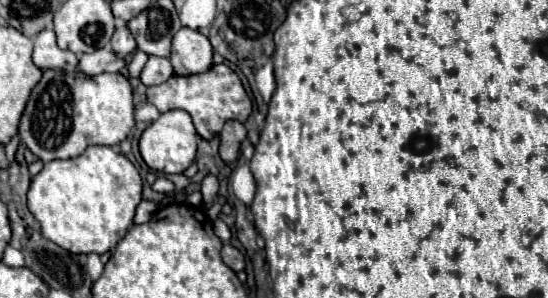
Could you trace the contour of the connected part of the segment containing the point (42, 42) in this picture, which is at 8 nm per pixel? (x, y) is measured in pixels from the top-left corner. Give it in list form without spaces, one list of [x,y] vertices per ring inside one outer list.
[[[43,29],[35,35],[35,49],[33,49],[33,63],[43,69],[63,69],[75,71],[77,69],[77,55],[71,51],[63,51],[55,43],[53,29]]]

